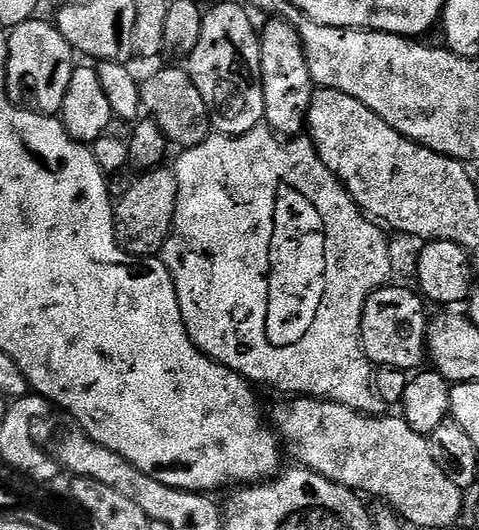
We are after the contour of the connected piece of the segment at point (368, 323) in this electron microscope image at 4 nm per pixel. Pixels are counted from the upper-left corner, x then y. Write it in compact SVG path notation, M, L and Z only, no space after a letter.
M386 284L365 302L361 321L361 343L374 367L390 366L396 370L417 372L427 362L427 335L430 315L425 315L427 302L416 289Z

